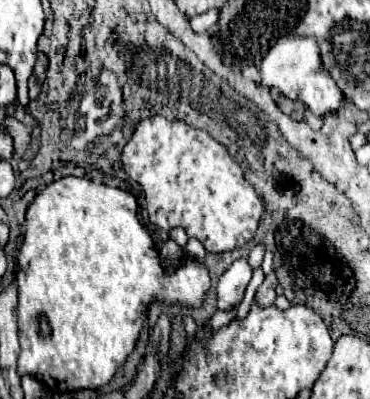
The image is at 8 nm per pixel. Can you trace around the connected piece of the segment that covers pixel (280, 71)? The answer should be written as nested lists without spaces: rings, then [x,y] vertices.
[[[283,36],[279,38],[273,48],[267,52],[263,62],[259,64],[261,70],[261,84],[273,86],[281,94],[285,94],[291,100],[301,100],[315,116],[335,114],[343,102],[343,92],[339,92],[339,86],[335,80],[331,80],[331,74],[323,68],[321,56],[319,56],[319,44],[313,36]]]

